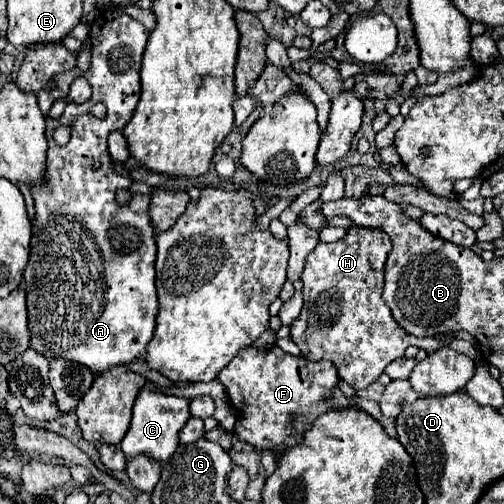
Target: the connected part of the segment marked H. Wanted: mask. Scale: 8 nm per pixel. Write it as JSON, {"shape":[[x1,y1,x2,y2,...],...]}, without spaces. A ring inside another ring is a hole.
{"shape":[[348,227,344,239,336,243,318,243,316,249,308,255,306,269,302,273,304,309,300,317,290,325,290,337,300,347,306,359,332,361,338,367,340,379,344,379,356,391,372,385,384,373,388,363,402,359,408,345,419,344,418,338,400,329,400,325,392,319,388,305,382,301,384,263,390,249,390,237,384,231,376,231,370,227]]}

